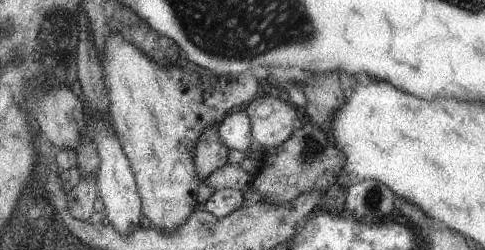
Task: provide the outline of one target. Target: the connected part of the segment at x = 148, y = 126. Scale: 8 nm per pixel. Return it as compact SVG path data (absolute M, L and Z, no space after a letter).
M111 32L105 40L105 47L100 52L100 63L103 69L102 81L108 91L110 103L110 125L116 131L114 135L129 161L141 203L141 213L156 230L170 234L182 226L197 207L195 197L200 181L195 170L194 153L201 131L208 126L218 125L232 107L252 102L252 97L259 94L258 83L250 70L246 70L246 75L224 77L222 81L218 81L218 87L214 87L212 81L202 83L196 73L186 73L180 67L166 68L154 63L115 32Z

